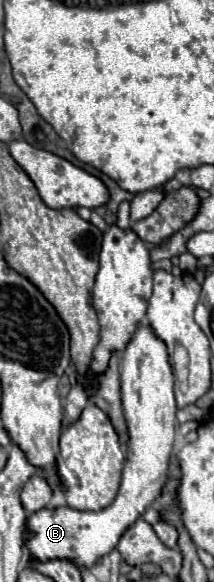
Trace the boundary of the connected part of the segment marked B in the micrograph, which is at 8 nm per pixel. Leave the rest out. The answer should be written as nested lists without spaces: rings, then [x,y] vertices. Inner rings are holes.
[[[139,325],[135,329],[121,355],[121,399],[129,429],[129,445],[123,479],[115,501],[95,513],[75,511],[71,507],[41,509],[35,513],[27,525],[27,529],[35,533],[27,541],[31,559],[71,559],[79,565],[95,565],[99,557],[107,555],[117,545],[123,531],[127,531],[127,527],[141,517],[145,507],[159,497],[167,481],[173,451],[177,405],[173,397],[173,371],[169,365],[167,347],[149,325]]]

